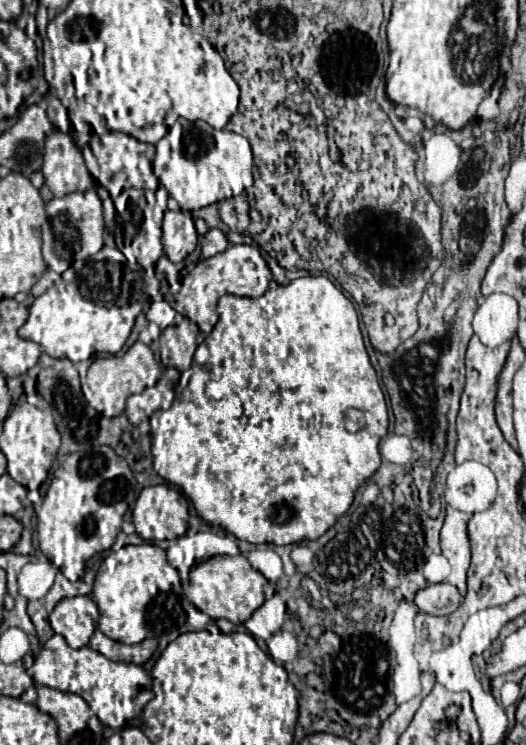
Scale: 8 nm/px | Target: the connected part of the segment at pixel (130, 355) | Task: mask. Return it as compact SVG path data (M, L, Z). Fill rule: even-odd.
M136 342L132 344L124 356L110 356L110 358L96 358L86 374L86 382L82 386L86 402L97 411L99 415L112 418L124 412L126 398L138 394L147 387L156 385L161 375L161 366L154 354L146 344Z

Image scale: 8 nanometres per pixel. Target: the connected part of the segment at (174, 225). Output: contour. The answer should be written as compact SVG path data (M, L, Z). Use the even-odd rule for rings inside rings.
M168 210L162 230L164 252L172 262L182 262L196 248L198 233L190 212Z

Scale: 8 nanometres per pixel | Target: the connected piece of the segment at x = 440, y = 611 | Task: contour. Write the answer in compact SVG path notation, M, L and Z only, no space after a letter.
M430 584L428 588L420 590L414 598L414 604L420 612L432 614L432 616L448 616L452 614L462 602L462 596L456 586L452 584Z

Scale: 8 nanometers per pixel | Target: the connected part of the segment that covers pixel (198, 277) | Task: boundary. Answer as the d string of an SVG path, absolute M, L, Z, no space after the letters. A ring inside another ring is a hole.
M248 244L228 246L224 252L196 264L196 268L184 278L182 288L176 296L174 308L182 316L188 316L192 322L196 322L204 334L210 334L214 324L218 322L216 302L220 296L234 294L234 296L246 296L246 298L260 298L268 290L270 282L272 282L272 272L266 260L260 256L258 248Z

